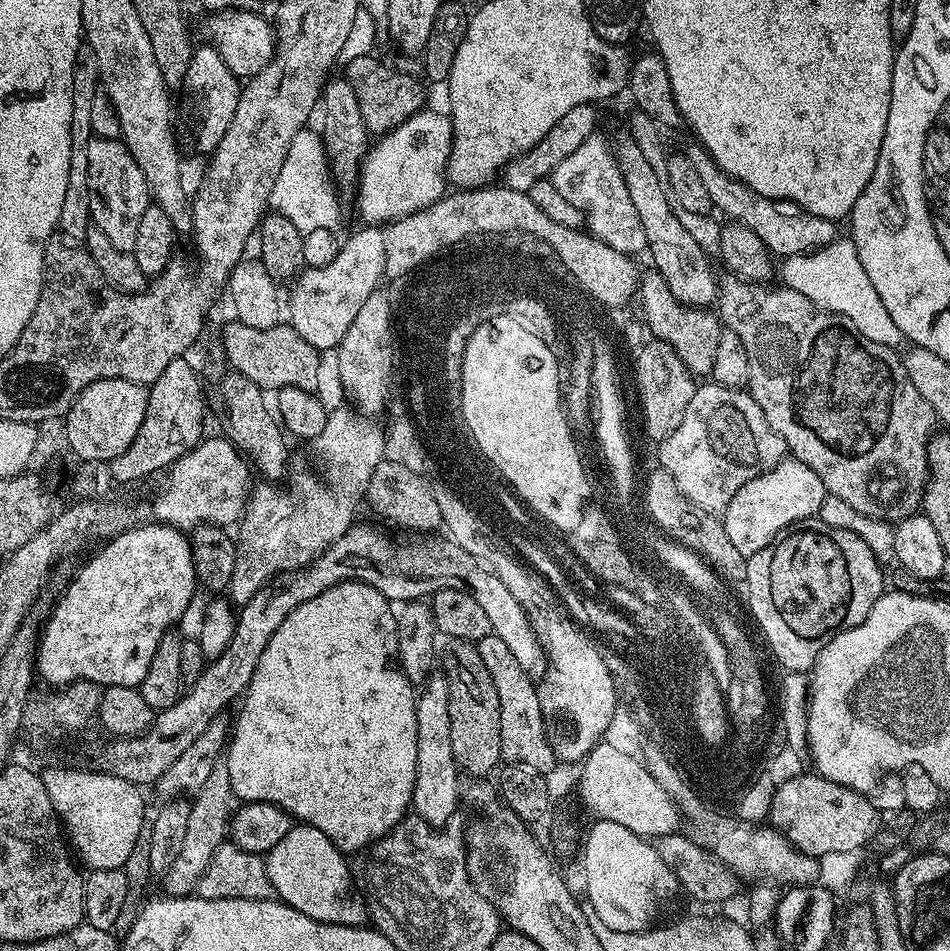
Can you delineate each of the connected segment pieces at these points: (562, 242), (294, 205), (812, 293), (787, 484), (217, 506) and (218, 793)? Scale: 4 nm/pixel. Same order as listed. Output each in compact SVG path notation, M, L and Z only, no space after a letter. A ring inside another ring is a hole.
M481 186L449 191L421 212L401 216L399 220L385 223L383 226L360 226L349 240L345 239L341 243L340 252L350 252L352 268L380 268L380 252L434 253L443 248L463 245L471 241L468 240L471 236L493 238L502 231L515 228L523 229L524 232L534 231L547 237L549 243L553 243L556 251L560 252L560 256L564 256L564 264L568 264L572 272L576 272L576 264L588 264L588 260L598 260L592 254L602 256L614 250L614 246L602 242L587 230L554 222L554 218L548 217L526 192L510 190L503 186Z
M305 126L298 134L294 134L294 142L286 154L286 162L282 162L282 174L278 174L278 182L274 182L274 190L270 201L271 207L279 215L290 218L290 222L294 222L294 226L298 226L298 230L303 233L319 228L339 229L340 204L336 201L336 194L332 190L332 186L334 187L334 184L330 179L330 168L326 163L321 133L316 130L311 132L311 127Z
M838 238L825 248L816 252L804 252L800 256L783 257L778 268L783 287L798 290L814 306L839 316L845 316L858 329L858 334L866 334L870 342L878 342L887 348L899 349L902 337L898 326L894 326L894 318L886 306L882 306L882 298L878 298L878 290L874 290L874 282L862 270L862 258L858 258L858 250L851 238Z
M786 458L778 466L746 482L726 506L722 514L726 538L744 557L758 554L780 532L800 520L813 519L819 513L826 493L822 478L801 460Z
M220 434L210 436L201 439L199 444L195 444L167 469L163 477L165 480L152 500L153 521L168 524L172 528L191 530L200 524L232 526L244 515L250 496L249 461L232 445L231 440Z
M221 762L210 770L202 790L198 790L190 800L190 818L186 822L186 838L182 842L182 850L176 853L174 862L167 872L163 873L163 891L170 896L187 896L195 889L202 878L206 866L210 866L210 858L214 858L214 850L225 843L228 825L234 811L234 797L230 786L230 774L227 763Z

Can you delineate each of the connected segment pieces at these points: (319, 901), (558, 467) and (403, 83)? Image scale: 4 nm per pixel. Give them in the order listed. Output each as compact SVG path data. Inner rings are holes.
M296 824L289 834L265 855L267 877L283 902L328 925L363 927L368 921L368 905L356 888L351 867L343 852L317 827Z
M511 318L486 320L478 325L465 346L462 376L461 408L465 424L483 457L514 485L513 490L523 503L537 508L544 524L553 524L553 529L558 530L576 523L584 500L584 481L578 470L578 452L570 451L570 426L564 424L565 401L556 400L556 364L552 364L548 348L536 336L528 336L520 324L512 324Z
M369 54L362 58L347 61L346 68L348 68L346 77L354 88L362 120L369 133L383 134L391 132L393 128L397 128L402 122L406 122L425 107L425 81L419 75L416 77L411 76L408 72L399 72L398 69L383 64L376 57L376 54Z

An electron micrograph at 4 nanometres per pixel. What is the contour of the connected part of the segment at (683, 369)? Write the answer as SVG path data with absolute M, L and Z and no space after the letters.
M647 338L640 344L636 352L636 379L634 385L639 395L639 415L642 417L642 428L655 442L663 442L674 430L678 430L678 422L682 422L682 414L686 414L686 405L682 402L682 392L686 396L694 398L696 392L690 390L688 384L692 380L686 380L688 367L678 358L676 351L668 344L655 338Z

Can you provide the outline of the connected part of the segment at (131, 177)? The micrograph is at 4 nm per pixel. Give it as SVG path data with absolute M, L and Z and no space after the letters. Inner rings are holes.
M97 135L88 143L88 185L90 186L90 214L95 228L102 230L118 250L132 253L138 235L138 222L146 214L150 203L148 183L138 168L138 162L130 154L124 141L119 138L107 140Z

